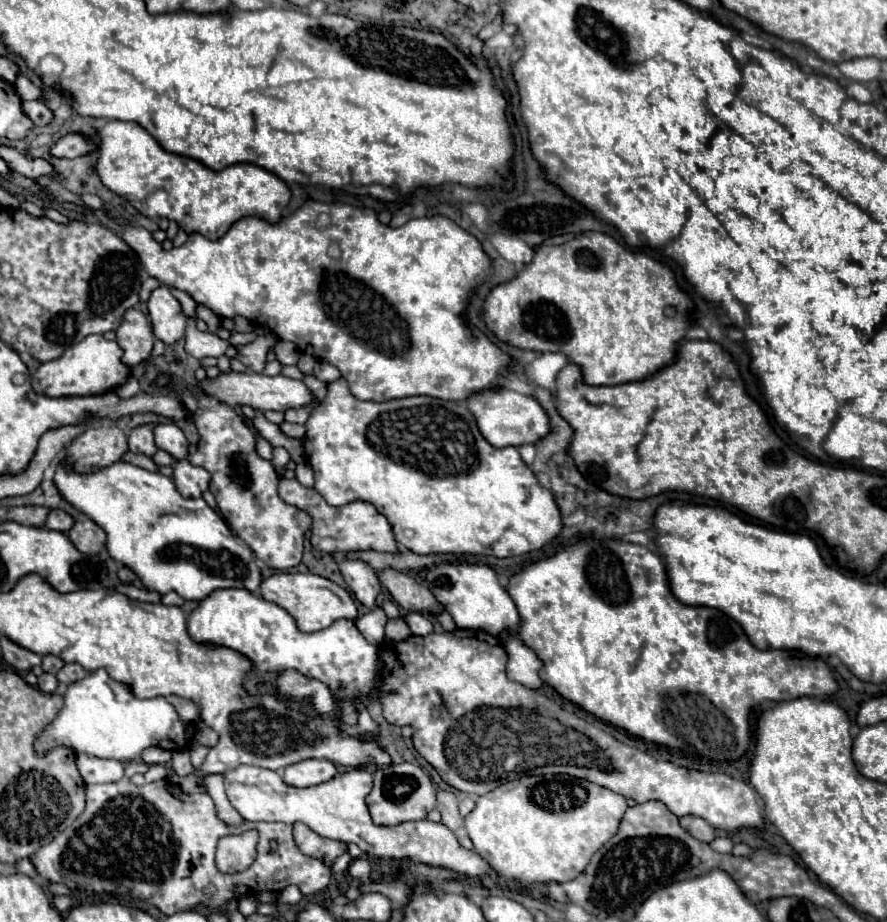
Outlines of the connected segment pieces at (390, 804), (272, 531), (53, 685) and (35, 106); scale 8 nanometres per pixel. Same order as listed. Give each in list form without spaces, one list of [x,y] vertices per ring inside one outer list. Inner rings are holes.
[[[391,764],[375,772],[375,784],[367,796],[367,806],[377,826],[397,826],[409,820],[425,820],[435,808],[435,790],[429,776],[415,764]]]
[[[185,390],[181,400],[189,420],[193,420],[199,432],[199,448],[195,454],[189,454],[187,460],[211,474],[209,490],[217,498],[217,508],[233,534],[237,534],[253,550],[255,558],[263,560],[269,568],[289,570],[297,566],[303,556],[303,540],[311,526],[311,516],[279,498],[279,476],[271,462],[257,456],[255,432],[229,404],[205,392]]]
[[[43,674],[39,676],[39,682],[37,682],[39,690],[41,692],[47,692],[47,694],[53,694],[57,690],[57,678],[53,674]]]
[[[39,100],[23,102],[23,110],[33,120],[35,126],[47,126],[49,122],[53,122],[53,112]]]

